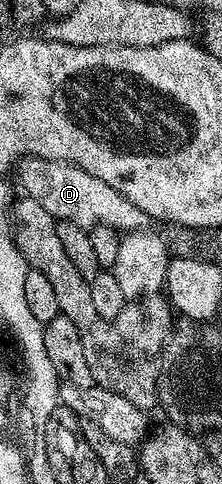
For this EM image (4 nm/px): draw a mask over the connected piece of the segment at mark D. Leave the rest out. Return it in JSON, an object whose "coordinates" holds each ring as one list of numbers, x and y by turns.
{"coordinates":[[42,156,24,157,16,167,24,195,53,216,55,220,65,220,90,229,96,224,105,224,128,234,142,231,149,222,145,212,139,210,129,199,108,186,101,178,87,174,81,167,57,159,43,159]]}

